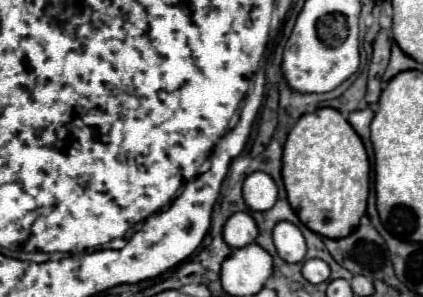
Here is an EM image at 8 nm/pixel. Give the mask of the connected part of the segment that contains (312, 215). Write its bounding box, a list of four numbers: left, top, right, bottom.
[283,108,369,238]

